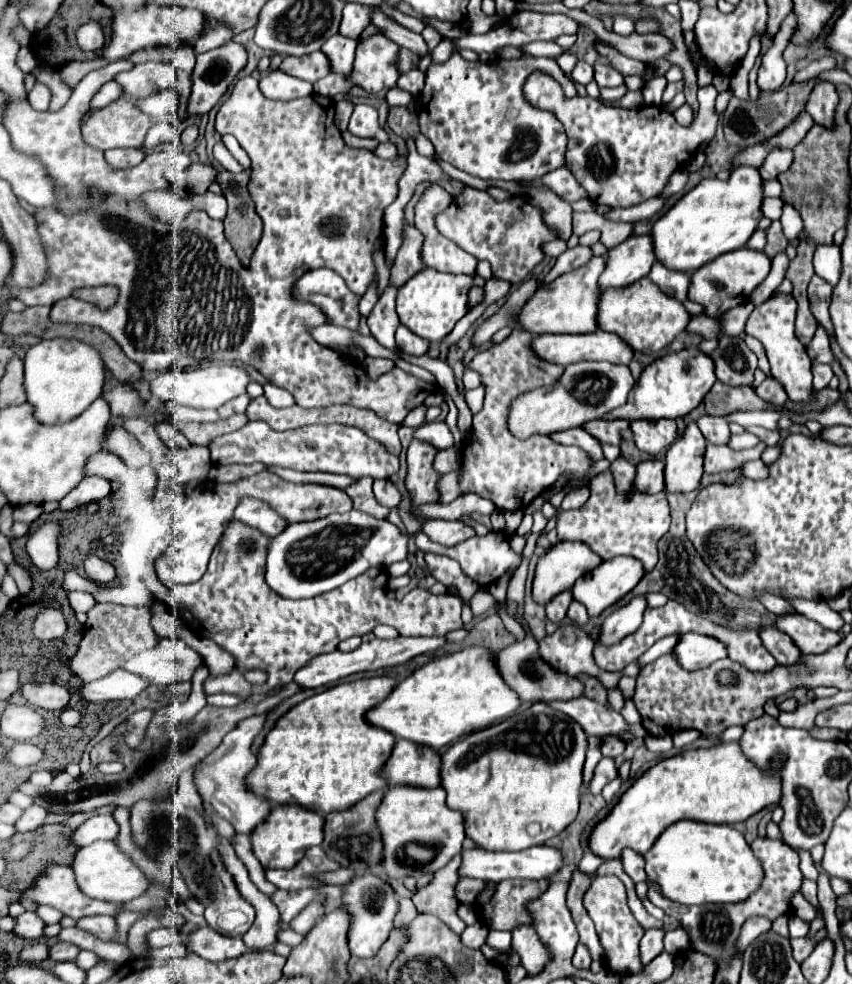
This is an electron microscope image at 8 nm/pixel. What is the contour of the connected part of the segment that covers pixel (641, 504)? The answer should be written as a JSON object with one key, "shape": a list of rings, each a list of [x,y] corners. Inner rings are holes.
{"shape":[[[604,471],[590,479],[588,483],[590,497],[584,507],[574,511],[558,511],[556,515],[556,531],[560,541],[582,541],[590,545],[594,553],[602,559],[614,559],[618,555],[632,555],[642,561],[644,569],[650,571],[656,565],[658,539],[670,527],[670,511],[666,495],[660,491],[656,495],[644,495],[630,485],[630,491],[622,493],[614,485],[614,477],[610,471]]]}

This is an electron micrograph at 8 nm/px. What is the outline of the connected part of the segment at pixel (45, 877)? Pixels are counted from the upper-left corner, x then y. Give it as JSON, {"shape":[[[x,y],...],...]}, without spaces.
{"shape":[[[50,865],[22,895],[22,899],[30,899],[38,905],[52,905],[74,919],[88,915],[116,917],[122,911],[122,903],[108,903],[84,895],[80,887],[76,887],[72,869],[64,865]]]}

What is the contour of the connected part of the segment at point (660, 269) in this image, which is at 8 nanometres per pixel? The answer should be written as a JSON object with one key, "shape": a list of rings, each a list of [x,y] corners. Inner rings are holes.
{"shape":[[[656,261],[652,265],[652,271],[648,275],[666,295],[678,299],[678,301],[686,301],[688,299],[688,287],[690,287],[690,277],[688,273],[682,271],[672,271],[668,267],[664,267],[660,261]]]}

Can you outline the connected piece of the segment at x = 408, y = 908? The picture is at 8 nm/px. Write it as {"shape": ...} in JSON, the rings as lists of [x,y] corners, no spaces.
{"shape":[[[398,899],[398,913],[394,919],[394,929],[408,925],[416,915],[418,915],[418,909],[414,907],[410,899]]]}

